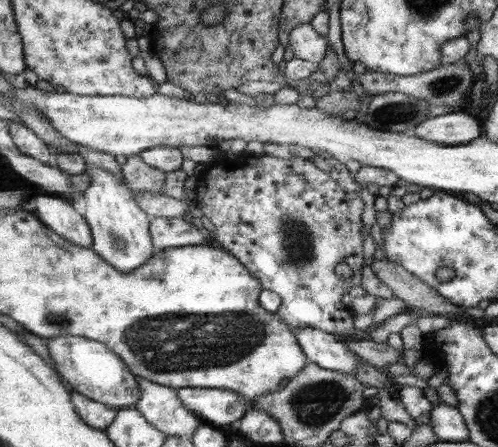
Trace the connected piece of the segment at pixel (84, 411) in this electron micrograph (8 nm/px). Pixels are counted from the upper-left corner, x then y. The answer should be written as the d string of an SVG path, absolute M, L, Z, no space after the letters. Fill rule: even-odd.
M72 390L71 396L80 417L93 428L106 431L107 427L115 420L117 411L112 406L94 401L74 390Z

